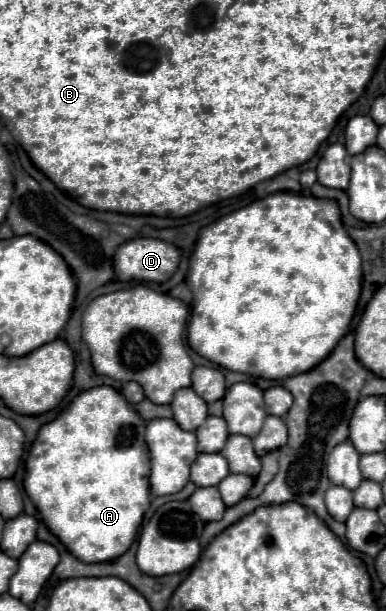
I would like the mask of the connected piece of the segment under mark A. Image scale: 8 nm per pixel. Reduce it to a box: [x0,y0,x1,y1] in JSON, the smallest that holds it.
[24,386,150,562]

